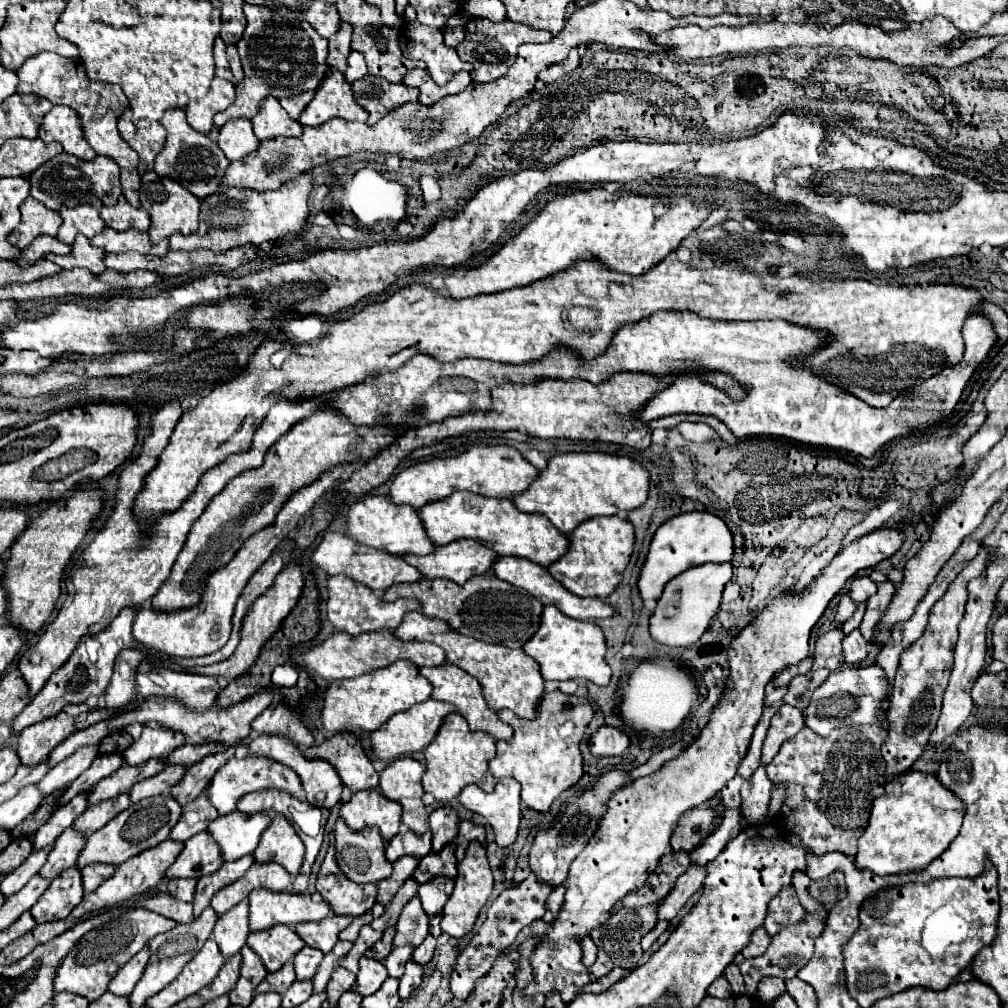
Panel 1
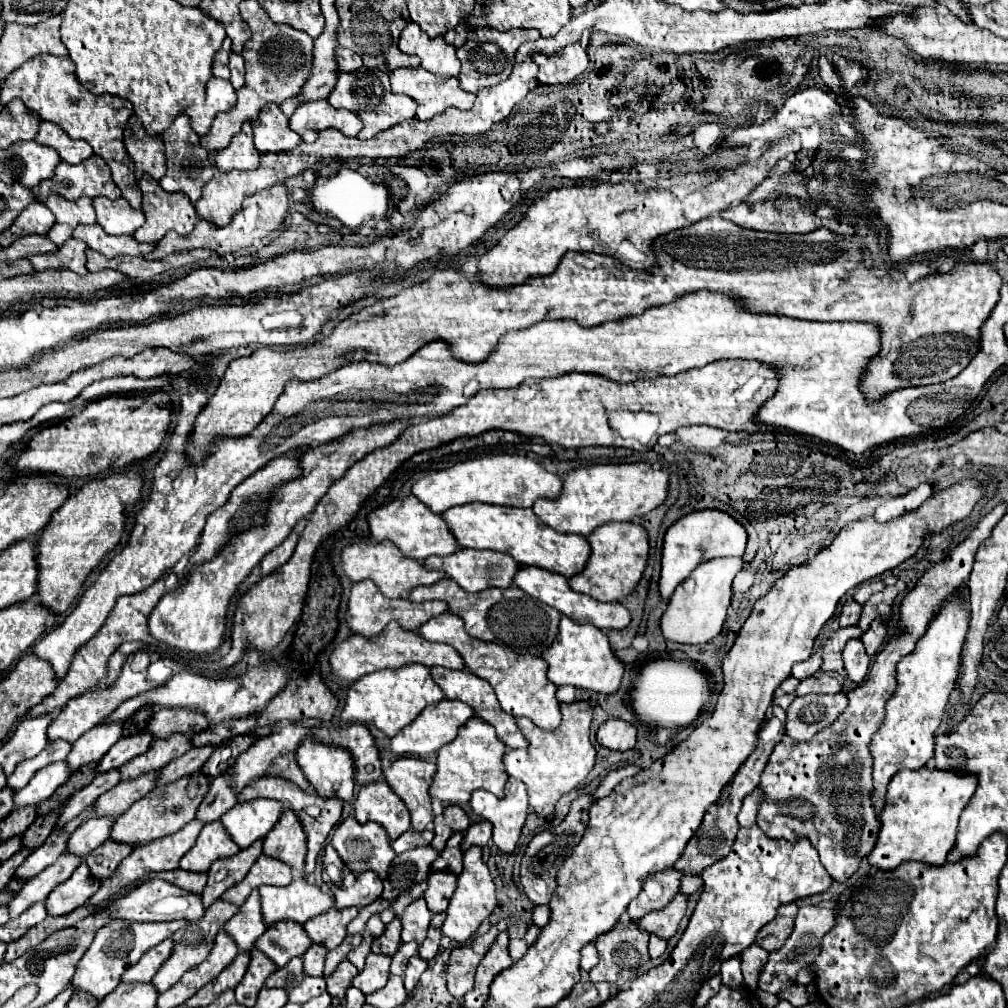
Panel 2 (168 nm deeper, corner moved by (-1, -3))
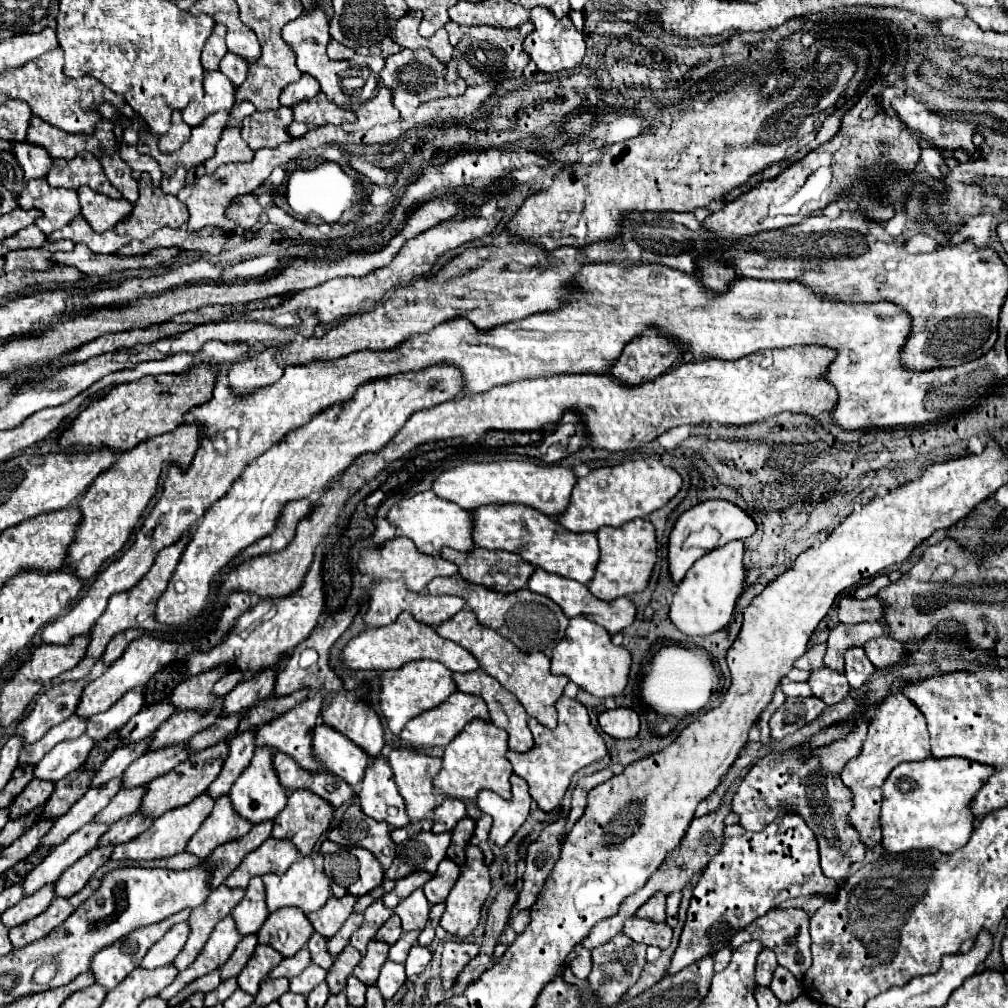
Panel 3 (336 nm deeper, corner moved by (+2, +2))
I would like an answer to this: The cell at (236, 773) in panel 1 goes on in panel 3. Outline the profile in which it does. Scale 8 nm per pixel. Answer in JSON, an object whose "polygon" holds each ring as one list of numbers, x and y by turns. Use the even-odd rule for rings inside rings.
{"polygon":[[312,693,306,701,302,701,300,705,296,705,294,709,286,711,284,715,272,719,270,723,262,725,256,733,256,741,258,741,258,747,260,745,270,745,278,751,284,751,286,755,290,755,296,763,300,763,304,769,308,771,322,771,324,767,320,765,320,761,312,755,312,733,314,733,314,727,316,727,316,721,320,717,320,709,322,709,322,699,324,699,324,693]]}

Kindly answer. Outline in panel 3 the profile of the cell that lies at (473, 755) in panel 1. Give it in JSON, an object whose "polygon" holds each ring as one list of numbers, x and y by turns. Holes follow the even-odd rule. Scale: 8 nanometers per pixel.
{"polygon":[[474,719,446,747,442,757,442,769,434,777,434,787,448,797,460,797,460,799,476,799,478,791,482,789,490,789,500,797,510,799,512,793,508,779,512,775,512,765,506,759,506,751,508,751,508,733,492,723],[452,793,460,793,460,795,452,795]]}

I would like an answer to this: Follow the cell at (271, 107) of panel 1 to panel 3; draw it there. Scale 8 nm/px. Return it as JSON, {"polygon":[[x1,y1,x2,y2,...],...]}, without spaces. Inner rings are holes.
{"polygon":[[280,107,276,111,256,111,242,121,242,139,250,149,278,147,290,141,288,125,292,123,292,107]]}

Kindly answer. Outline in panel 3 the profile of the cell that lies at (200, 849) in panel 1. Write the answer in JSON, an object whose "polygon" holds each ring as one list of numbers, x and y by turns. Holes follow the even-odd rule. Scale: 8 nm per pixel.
{"polygon":[[228,795,218,797,214,811,210,817,200,825,200,829,194,833,194,837,188,843,188,853,198,855,200,859,208,857,218,845,224,845,232,839,238,839,246,835,252,829,252,823,244,817,240,817]]}

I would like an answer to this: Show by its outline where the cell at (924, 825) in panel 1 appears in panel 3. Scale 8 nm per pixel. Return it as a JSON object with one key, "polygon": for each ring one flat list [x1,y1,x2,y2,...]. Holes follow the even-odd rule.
{"polygon":[[928,757,916,763,900,763,888,775,884,783,884,797,882,797,882,811,880,811,880,827,882,827,882,845,888,853,904,853,910,849,938,849,942,853,952,853,960,849,974,831,974,815,970,811,970,801,978,793,978,789,988,781,994,773,992,765,974,763,968,759,946,757,936,759]]}

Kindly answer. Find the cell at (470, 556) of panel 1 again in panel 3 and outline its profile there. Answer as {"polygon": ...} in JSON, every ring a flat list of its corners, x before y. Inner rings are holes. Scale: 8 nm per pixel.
{"polygon":[[476,547,468,553,460,553,456,549,442,549,440,553,446,561,454,563,460,567,460,575,470,581,470,583,480,583,492,591,498,591,498,593,516,593,520,589,526,587,528,579,532,577,534,573,534,565,528,563,528,561,522,561,520,557,516,557,514,553,508,553,508,551,488,551,488,549,482,549,482,547]]}

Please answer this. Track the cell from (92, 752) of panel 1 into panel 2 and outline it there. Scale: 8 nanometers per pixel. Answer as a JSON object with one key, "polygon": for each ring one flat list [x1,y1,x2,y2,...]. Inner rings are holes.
{"polygon":[[99,724,91,730,87,730,87,734,83,734,75,744,71,754,67,756,67,764,69,770,75,772,85,764,91,762,99,762,109,748,121,738,121,724]]}

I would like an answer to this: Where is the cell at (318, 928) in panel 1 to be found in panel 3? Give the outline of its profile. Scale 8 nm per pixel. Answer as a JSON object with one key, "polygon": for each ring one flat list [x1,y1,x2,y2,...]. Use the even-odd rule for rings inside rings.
{"polygon":[[346,895,346,897,340,897,340,899,330,897,328,903,322,909,312,911,306,917,310,919,312,927,320,935,330,939,344,925,344,921,350,917,350,913,354,909,354,903,356,903,356,897,352,897,352,895]]}

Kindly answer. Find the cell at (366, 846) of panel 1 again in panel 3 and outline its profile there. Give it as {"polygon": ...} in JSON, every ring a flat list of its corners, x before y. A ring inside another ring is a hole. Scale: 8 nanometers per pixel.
{"polygon":[[350,805,346,809,346,813,342,815,342,821,328,831,328,839,334,841,334,843,338,843,338,845,358,845,358,847,370,849,378,857,378,861,382,863,382,869,388,869,392,865,394,857,396,857,396,845,390,839,390,827,388,827,388,823,374,821,372,817,368,817,360,809,360,805]]}

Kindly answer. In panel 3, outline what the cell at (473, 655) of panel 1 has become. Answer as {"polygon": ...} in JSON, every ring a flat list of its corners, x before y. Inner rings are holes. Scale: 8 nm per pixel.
{"polygon":[[462,609,460,613,456,613,456,617,442,623,436,631,444,639,452,639,452,641,460,643,474,657,478,657,480,667,488,675,498,679,508,691,512,691,518,697,518,701,524,705,524,709,528,711,530,717,534,717,538,723,542,723,548,729,556,729,554,703,562,697,562,691,570,679,564,675,552,675,550,659,544,653,524,653,524,651,516,649,516,645,512,645,498,631,494,631,488,625,482,625,472,609]]}

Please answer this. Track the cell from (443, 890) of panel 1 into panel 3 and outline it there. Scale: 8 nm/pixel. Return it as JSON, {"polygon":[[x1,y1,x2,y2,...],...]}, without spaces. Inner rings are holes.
{"polygon":[[452,859,440,861,436,873,434,873,432,879,424,885,426,899,428,899,430,903,442,903,442,901,446,901,446,897,448,897,450,889,454,887,458,875,460,875,460,867,458,867]]}

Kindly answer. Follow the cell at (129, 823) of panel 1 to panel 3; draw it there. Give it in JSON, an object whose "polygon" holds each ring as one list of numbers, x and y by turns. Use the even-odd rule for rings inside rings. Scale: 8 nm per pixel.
{"polygon":[[220,739,216,745,212,745,210,749,202,749,194,755,188,757,188,761,182,761,176,769,168,771,166,775,162,777,156,777,150,785,148,785,148,791,142,799,142,805,140,805,140,811,142,813,148,813,152,817,160,817,162,813,170,811,170,809,176,809,180,805,186,805,190,803,194,797,198,797,200,793,204,793,210,783,218,777,220,769,222,769,222,763,226,761,228,757,228,741,226,739]]}

